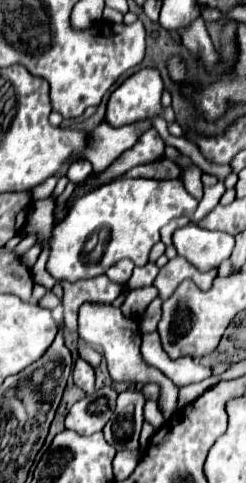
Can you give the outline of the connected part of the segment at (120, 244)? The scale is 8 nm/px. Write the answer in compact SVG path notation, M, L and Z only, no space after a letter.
M136 178L136 180L118 180L106 186L100 186L98 190L92 190L90 194L76 200L70 214L62 222L56 224L52 230L52 238L48 242L50 256L46 270L52 274L56 282L76 282L82 278L94 278L98 274L104 274L114 262L122 258L130 258L136 266L148 264L148 254L152 246L160 240L160 228L168 224L170 220L178 216L188 216L196 210L198 200L192 198L186 190L182 180L150 180L150 178Z

